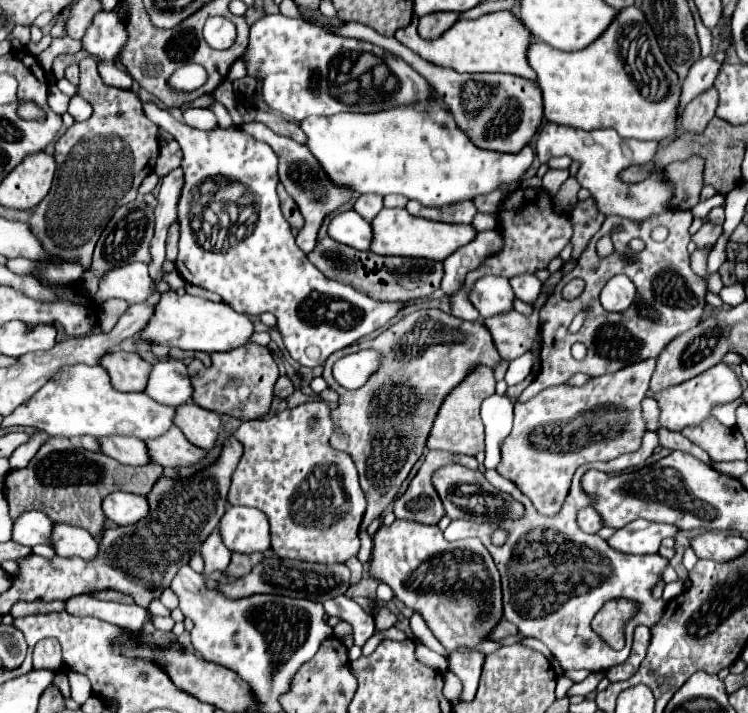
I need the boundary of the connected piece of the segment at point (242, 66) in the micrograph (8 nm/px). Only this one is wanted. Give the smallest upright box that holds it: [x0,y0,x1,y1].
[227,56,247,82]

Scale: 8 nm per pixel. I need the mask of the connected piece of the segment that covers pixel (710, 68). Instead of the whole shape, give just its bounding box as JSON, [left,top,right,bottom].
[679,56,721,119]

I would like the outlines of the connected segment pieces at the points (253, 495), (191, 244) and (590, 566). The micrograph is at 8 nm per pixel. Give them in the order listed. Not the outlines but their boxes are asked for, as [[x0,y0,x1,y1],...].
[[229,400,365,564],[143,100,409,368],[447,432,669,672]]

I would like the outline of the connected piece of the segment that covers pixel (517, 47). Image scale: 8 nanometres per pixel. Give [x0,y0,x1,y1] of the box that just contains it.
[395,10,535,80]

